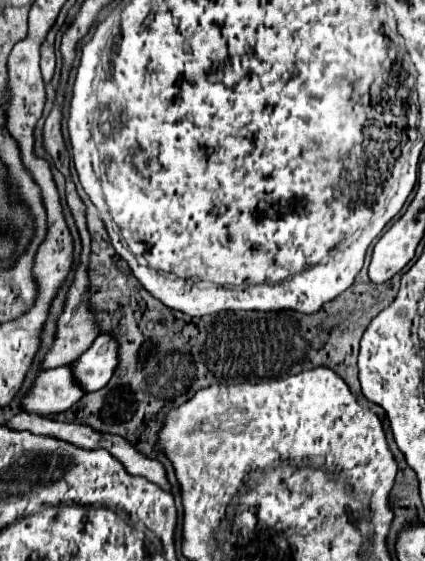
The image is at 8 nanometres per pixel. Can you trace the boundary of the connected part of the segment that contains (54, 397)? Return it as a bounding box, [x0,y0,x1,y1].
[18,365,84,415]

